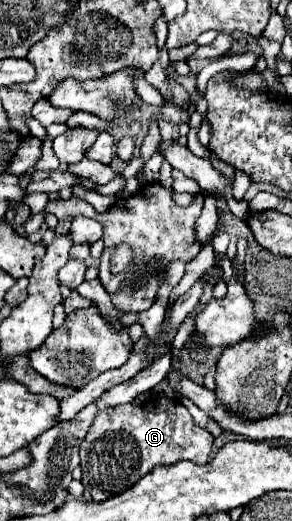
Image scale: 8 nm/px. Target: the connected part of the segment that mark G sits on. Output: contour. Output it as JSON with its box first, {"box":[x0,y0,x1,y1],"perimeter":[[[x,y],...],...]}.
{"box":[80,398,214,502],"perimeter":[[[150,398],[142,406],[122,404],[98,412],[84,444],[80,444],[82,484],[90,490],[96,502],[104,502],[132,488],[154,466],[190,460],[206,464],[212,452],[214,436],[198,428],[192,418],[186,418],[186,408],[174,398]]]}

